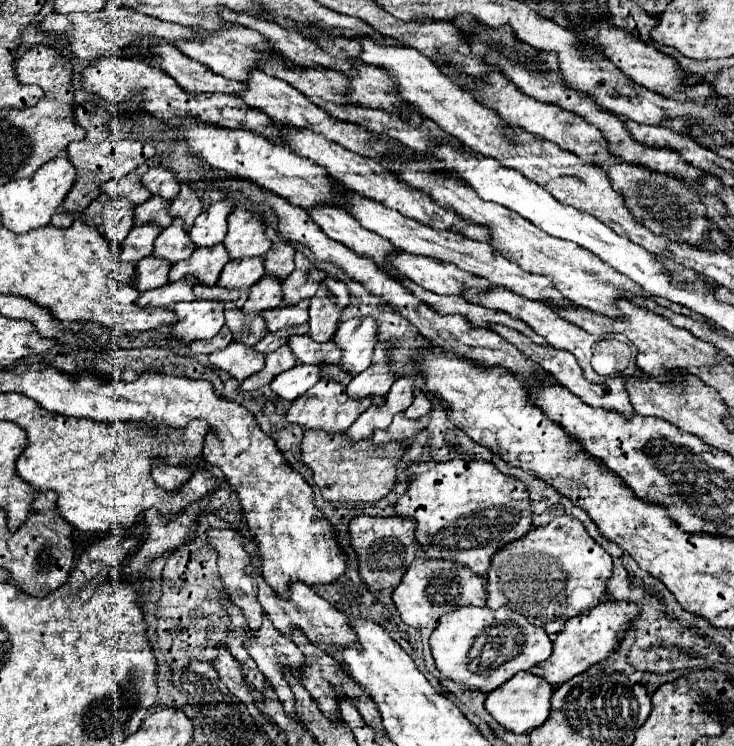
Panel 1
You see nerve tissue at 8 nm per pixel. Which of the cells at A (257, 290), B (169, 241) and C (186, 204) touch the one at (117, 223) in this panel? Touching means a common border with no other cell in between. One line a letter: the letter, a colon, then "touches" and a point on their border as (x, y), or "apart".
A: apart
B: apart
C: apart

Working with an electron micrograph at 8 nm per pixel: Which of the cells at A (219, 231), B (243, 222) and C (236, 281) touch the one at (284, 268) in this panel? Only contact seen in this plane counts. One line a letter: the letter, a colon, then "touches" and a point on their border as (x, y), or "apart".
A: apart
B: touches (269, 248)
C: touches (263, 265)

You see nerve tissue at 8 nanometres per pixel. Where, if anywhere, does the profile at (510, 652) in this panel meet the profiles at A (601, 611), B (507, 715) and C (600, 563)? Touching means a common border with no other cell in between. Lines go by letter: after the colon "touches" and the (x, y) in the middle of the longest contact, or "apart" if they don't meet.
A: touches (548, 657)
B: touches (508, 679)
C: touches (524, 618)

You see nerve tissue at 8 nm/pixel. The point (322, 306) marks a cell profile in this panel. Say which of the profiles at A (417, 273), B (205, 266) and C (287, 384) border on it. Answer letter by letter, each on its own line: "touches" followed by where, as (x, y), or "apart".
A: apart
B: apart
C: apart

